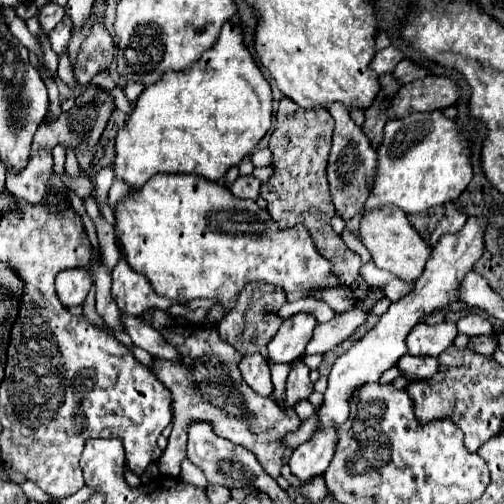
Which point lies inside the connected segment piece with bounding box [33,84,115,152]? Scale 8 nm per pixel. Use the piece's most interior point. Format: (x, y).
(80, 128)

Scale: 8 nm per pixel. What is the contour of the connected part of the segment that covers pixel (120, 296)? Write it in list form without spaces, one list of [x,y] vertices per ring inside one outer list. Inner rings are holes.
[[[119,260],[119,264],[113,268],[113,288],[111,288],[113,300],[117,302],[119,310],[131,316],[139,316],[147,308],[161,308],[167,310],[173,304],[186,305],[185,300],[171,300],[151,290],[151,284],[147,278],[131,266],[127,266],[125,260]]]

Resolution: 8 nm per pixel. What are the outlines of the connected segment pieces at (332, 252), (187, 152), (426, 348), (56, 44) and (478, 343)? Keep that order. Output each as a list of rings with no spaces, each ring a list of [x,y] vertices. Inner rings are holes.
[[[283,98],[277,108],[275,130],[269,138],[275,174],[271,180],[261,184],[261,196],[267,200],[267,210],[281,230],[293,228],[295,224],[303,224],[307,228],[317,252],[331,262],[331,272],[337,276],[339,284],[349,286],[359,276],[361,258],[343,244],[341,236],[335,234],[329,224],[335,216],[325,176],[327,156],[331,148],[331,132],[333,118],[327,110],[303,110],[289,98]]]
[[[225,22],[221,32],[219,32],[219,38],[217,42],[213,44],[213,48],[209,48],[197,62],[193,62],[191,66],[183,68],[183,70],[167,70],[163,74],[163,78],[159,78],[155,84],[147,86],[143,90],[143,94],[137,98],[137,104],[131,112],[131,116],[127,118],[127,124],[119,130],[117,134],[117,142],[115,142],[115,150],[119,152],[119,156],[115,156],[115,178],[119,180],[125,180],[129,186],[143,186],[143,182],[147,182],[151,176],[155,174],[195,174],[195,176],[201,176],[205,180],[211,180],[211,182],[219,182],[227,170],[231,166],[237,166],[257,144],[259,140],[269,132],[271,128],[271,116],[273,116],[273,96],[271,96],[271,86],[269,82],[263,78],[259,66],[255,64],[251,52],[245,48],[243,44],[243,28],[233,24],[233,22]]]
[[[419,322],[415,330],[407,336],[407,348],[413,356],[439,356],[443,350],[447,350],[457,336],[455,322],[441,322],[435,326],[429,326],[425,322]]]
[[[63,16],[59,26],[55,26],[55,30],[51,30],[49,38],[51,38],[51,46],[57,54],[67,52],[67,44],[71,40],[71,20],[67,16]]]
[[[487,334],[487,336],[471,336],[467,348],[473,350],[473,352],[477,352],[477,354],[483,354],[487,358],[493,358],[493,352],[495,352],[497,344],[499,344],[497,342],[497,336],[493,336],[493,334]]]

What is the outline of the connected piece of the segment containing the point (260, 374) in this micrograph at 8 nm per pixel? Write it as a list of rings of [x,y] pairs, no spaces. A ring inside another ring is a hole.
[[[261,354],[245,356],[239,364],[239,370],[243,374],[243,380],[261,396],[271,396],[273,382],[269,374],[269,366]]]

